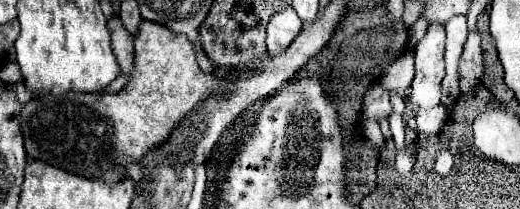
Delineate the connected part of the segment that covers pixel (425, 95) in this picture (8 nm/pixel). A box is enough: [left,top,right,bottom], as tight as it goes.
[407,23,445,111]

